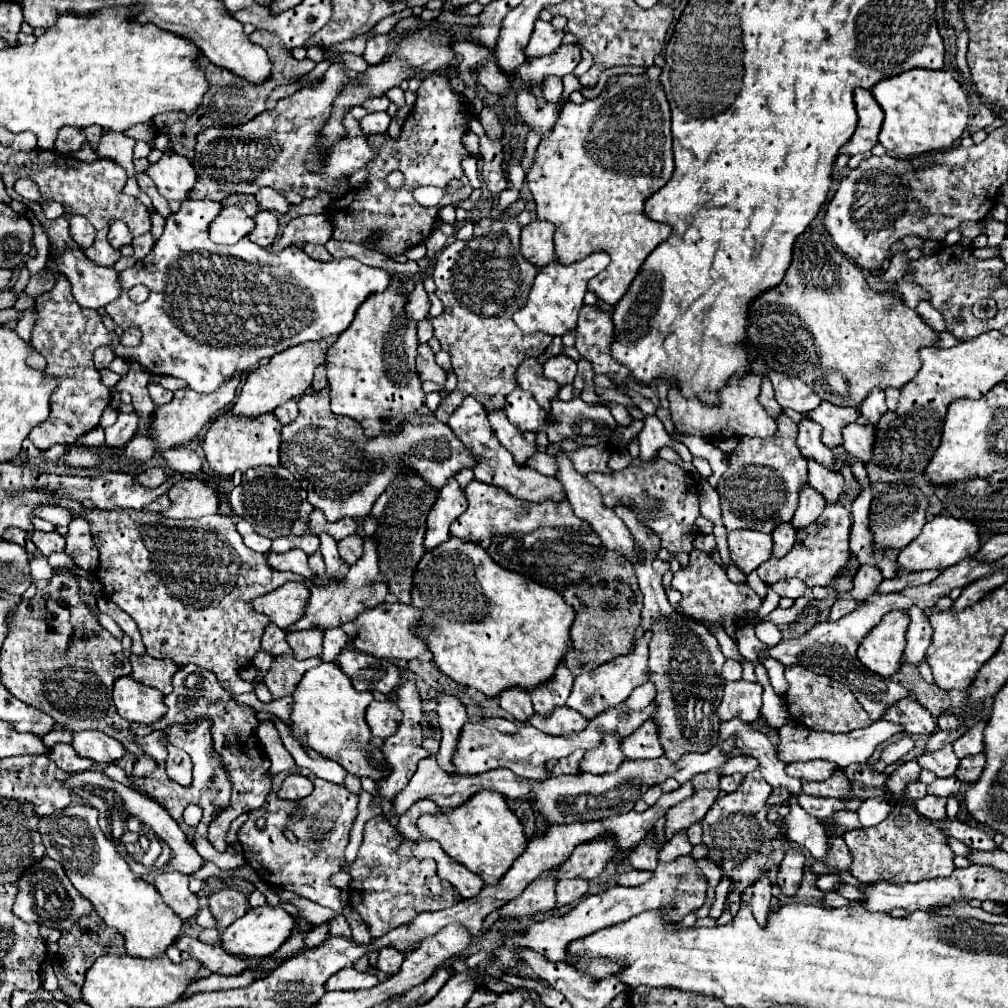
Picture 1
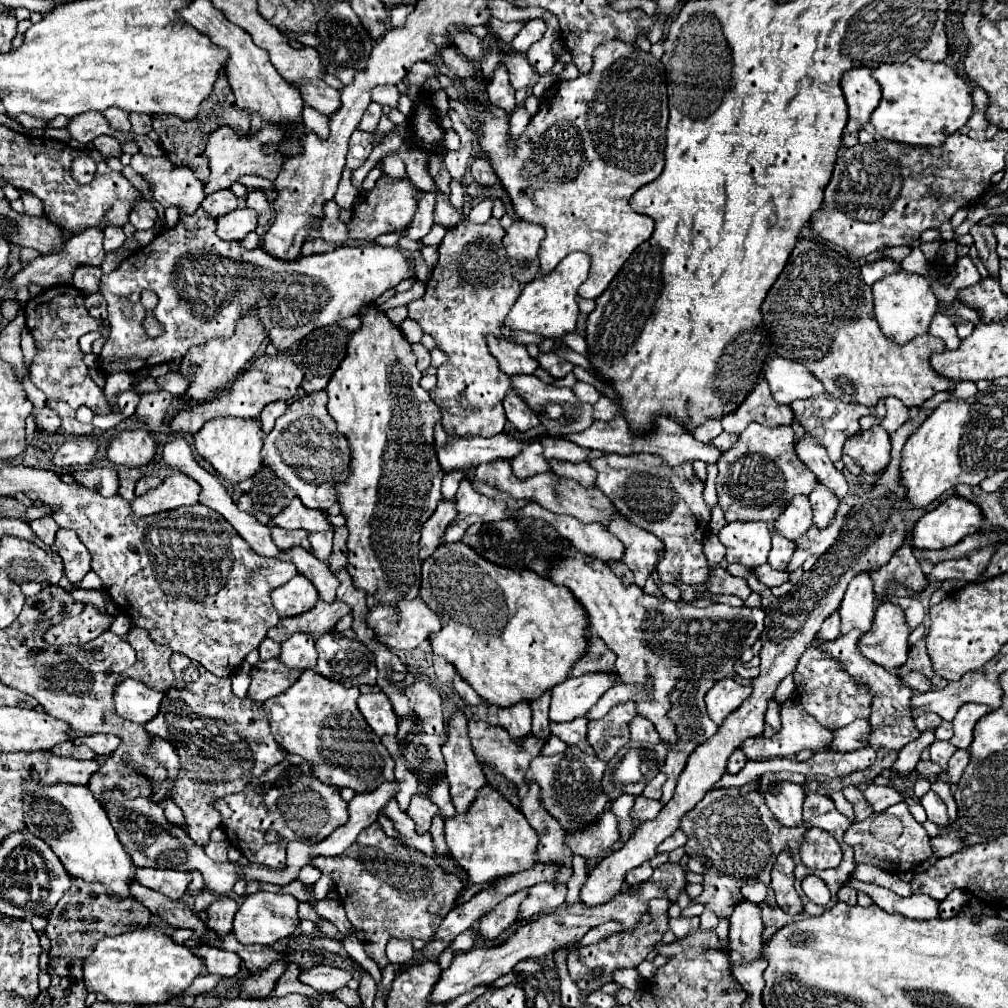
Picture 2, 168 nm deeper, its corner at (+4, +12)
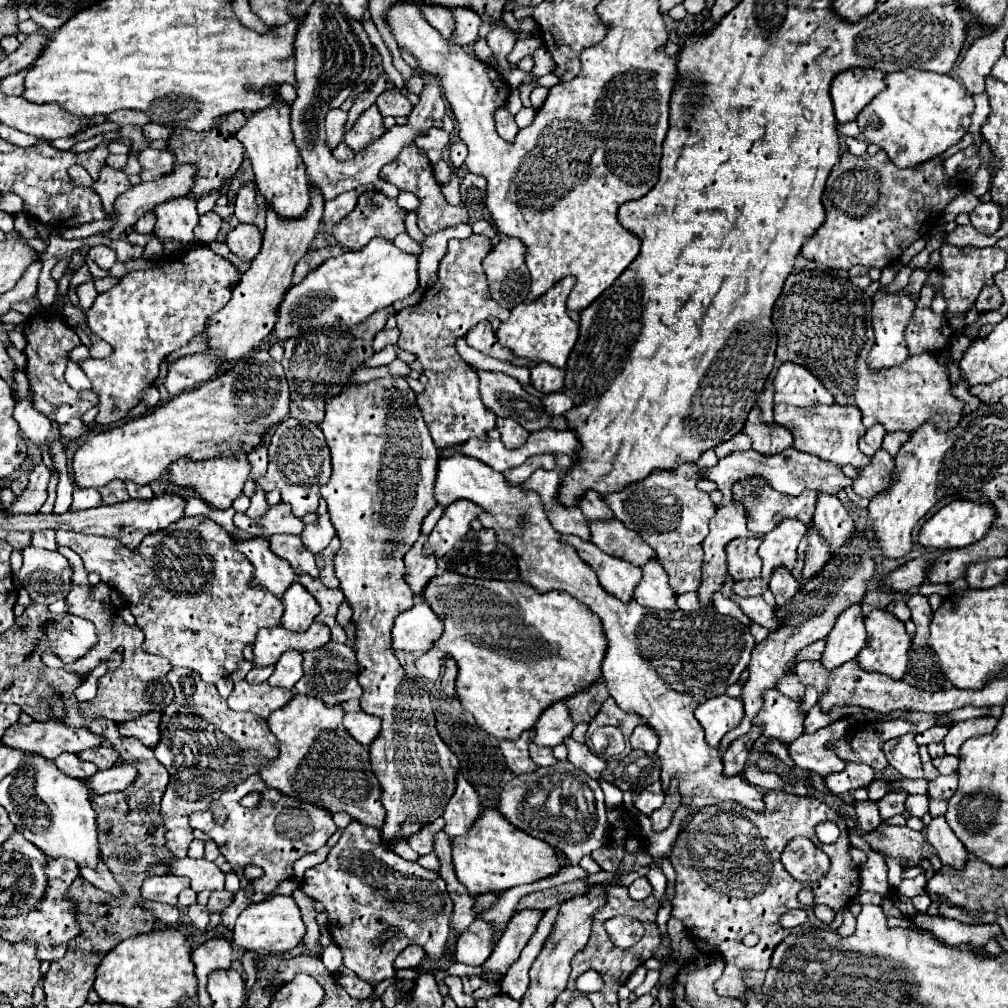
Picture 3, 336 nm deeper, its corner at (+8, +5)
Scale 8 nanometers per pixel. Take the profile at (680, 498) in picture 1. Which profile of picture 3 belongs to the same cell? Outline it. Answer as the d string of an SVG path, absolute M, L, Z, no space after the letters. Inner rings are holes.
M682 464L678 472L658 470L646 480L630 484L622 492L604 498L614 516L626 524L626 528L638 532L642 540L656 550L658 560L662 562L670 578L670 586L676 594L696 592L702 580L702 542L706 538L708 522L714 516L716 506L706 492L696 488L696 482L700 478L704 478L700 468Z

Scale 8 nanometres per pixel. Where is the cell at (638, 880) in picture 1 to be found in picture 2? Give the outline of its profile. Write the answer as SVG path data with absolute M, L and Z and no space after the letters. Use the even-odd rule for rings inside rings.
M644 861L640 867L632 869L632 871L626 875L626 883L628 883L628 885L638 885L638 883L650 879L650 877L652 877L652 865L650 865L650 861Z

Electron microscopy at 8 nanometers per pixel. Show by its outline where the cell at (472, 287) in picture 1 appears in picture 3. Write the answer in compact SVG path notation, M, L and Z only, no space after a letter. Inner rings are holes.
M472 234L466 240L450 240L448 252L446 252L446 256L440 262L440 272L438 272L436 284L430 290L426 290L426 294L424 294L420 304L410 306L410 308L402 308L396 314L398 330L400 330L398 348L414 354L416 360L422 364L422 374L428 378L428 384L426 384L424 392L416 396L416 406L420 408L420 412L422 412L422 416L426 420L426 426L428 426L428 430L432 434L432 440L434 440L434 444L440 450L464 444L468 438L480 438L482 440L482 438L486 438L486 432L496 426L496 416L490 410L484 408L484 404L482 404L482 400L478 396L478 376L476 376L476 370L470 364L466 364L458 356L456 348L454 348L456 338L466 336L466 332L474 324L478 324L482 320L488 320L490 316L506 320L508 314L510 314L506 308L498 306L490 298L490 294L486 292L486 276L482 272L482 260L484 260L484 256L488 252L490 252L490 238L486 238L486 236Z

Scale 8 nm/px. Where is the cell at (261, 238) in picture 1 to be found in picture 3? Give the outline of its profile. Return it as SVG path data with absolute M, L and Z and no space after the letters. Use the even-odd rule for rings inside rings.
M254 182L244 184L238 194L236 194L236 202L234 202L236 210L234 216L238 218L238 222L252 222L256 216L256 190L254 190Z

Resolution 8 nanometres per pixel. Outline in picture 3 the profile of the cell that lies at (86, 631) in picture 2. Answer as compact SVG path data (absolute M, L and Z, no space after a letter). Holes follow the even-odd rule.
M60 546L58 552L72 564L74 568L74 576L72 576L72 590L70 594L66 596L66 604L68 604L68 612L70 614L76 614L80 618L86 618L90 622L94 622L94 626L98 628L98 644L92 648L92 652L88 652L84 658L72 662L72 664L62 664L56 656L50 656L50 652L44 652L42 654L42 662L50 668L64 668L68 672L74 672L74 674L90 674L94 668L100 665L101 661L106 660L109 655L122 648L124 650L124 658L122 658L122 666L118 666L116 670L112 672L106 672L102 678L98 678L98 694L92 702L82 702L78 704L80 708L80 714L82 716L98 716L98 718L108 718L116 724L122 724L122 722L128 722L128 720L134 720L142 714L148 714L148 712L162 712L170 702L172 702L172 686L166 678L166 674L170 672L170 662L164 658L164 656L152 656L148 652L144 652L142 648L142 642L144 642L144 634L142 630L134 624L134 626L128 626L120 614L112 614L112 612L106 612L104 604L94 600L92 598L92 588L88 586L88 576L86 576L86 568L82 564L82 558L66 548L66 546Z

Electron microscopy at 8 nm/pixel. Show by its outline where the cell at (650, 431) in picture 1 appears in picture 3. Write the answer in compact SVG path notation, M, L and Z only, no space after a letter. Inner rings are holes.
M566 276L562 282L552 286L544 296L538 298L538 302L530 304L518 304L508 320L500 322L496 330L496 338L514 352L516 358L528 358L530 362L548 362L558 368L566 366L568 354L574 348L578 340L578 324L568 316L566 310L566 298L574 286L574 278Z

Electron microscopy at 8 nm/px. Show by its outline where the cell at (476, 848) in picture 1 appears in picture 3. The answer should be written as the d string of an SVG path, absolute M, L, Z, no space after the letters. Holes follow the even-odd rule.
M484 810L476 824L470 828L468 836L452 840L452 858L458 880L468 888L472 896L480 894L500 894L520 884L538 882L542 878L558 874L564 866L568 866L568 858L560 856L546 842L532 838L530 834L510 826L510 822L502 820L498 810Z

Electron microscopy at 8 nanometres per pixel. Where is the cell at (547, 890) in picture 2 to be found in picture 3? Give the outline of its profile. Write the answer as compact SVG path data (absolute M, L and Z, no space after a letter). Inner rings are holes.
M522 910L514 914L500 938L494 946L486 964L482 964L482 980L486 982L500 982L508 968L520 958L522 948L528 944L530 936L536 932L536 926L542 918L542 912Z

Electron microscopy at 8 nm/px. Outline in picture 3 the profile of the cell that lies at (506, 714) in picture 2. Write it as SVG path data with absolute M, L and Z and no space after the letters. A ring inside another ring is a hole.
M524 732L516 742L508 742L508 740L500 742L500 750L506 758L506 764L516 776L524 772L534 772L534 768L538 768L528 756L528 742L530 742L528 732Z

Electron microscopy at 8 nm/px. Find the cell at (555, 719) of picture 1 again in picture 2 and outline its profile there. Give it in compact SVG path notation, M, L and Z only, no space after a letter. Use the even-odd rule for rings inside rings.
M576 717L574 721L566 721L566 723L550 721L550 731L552 731L552 735L560 737L564 743L578 745L582 751L594 753L588 739L586 739L586 725L588 725L586 717Z

